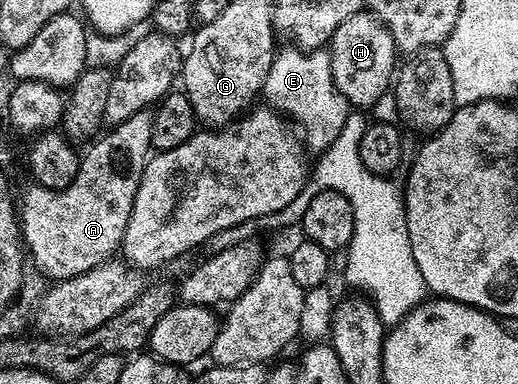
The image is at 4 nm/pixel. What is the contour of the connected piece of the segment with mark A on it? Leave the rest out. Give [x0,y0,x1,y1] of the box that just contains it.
[19,111,153,281]

